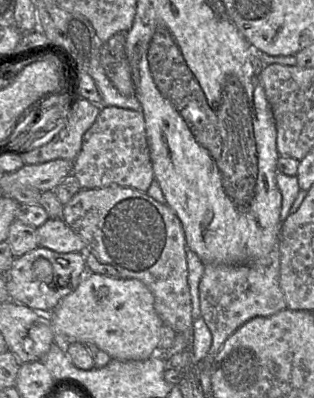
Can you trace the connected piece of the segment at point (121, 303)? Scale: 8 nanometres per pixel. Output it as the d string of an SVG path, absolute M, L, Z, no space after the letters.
M86 272L77 288L47 313L58 340L93 343L111 359L146 360L157 353L163 322L154 309L148 287L135 278L111 278Z

